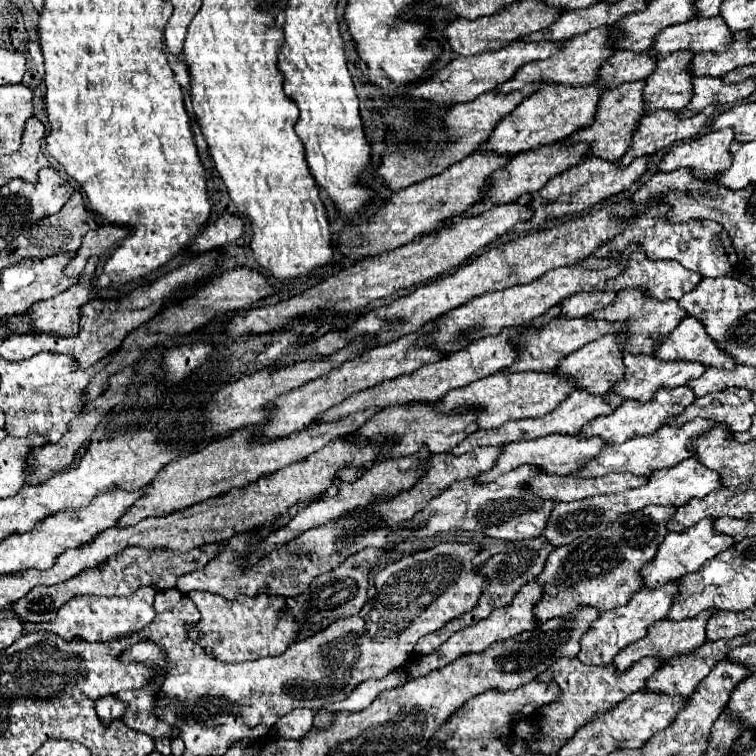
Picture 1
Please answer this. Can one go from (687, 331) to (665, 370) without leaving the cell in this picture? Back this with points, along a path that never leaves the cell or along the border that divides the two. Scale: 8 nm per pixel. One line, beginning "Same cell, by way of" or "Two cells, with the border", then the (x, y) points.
Two cells, with the border (653, 354), (655, 355), (655, 357), (658, 357), (663, 361), (698, 361), (699, 363), (706, 365), (707, 367)

